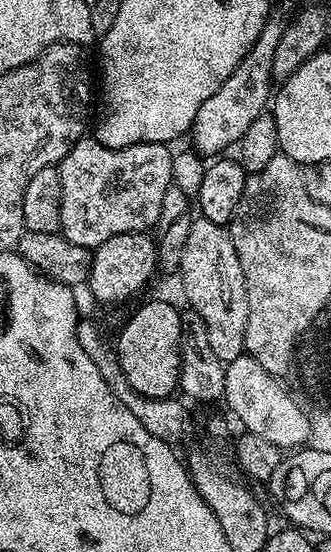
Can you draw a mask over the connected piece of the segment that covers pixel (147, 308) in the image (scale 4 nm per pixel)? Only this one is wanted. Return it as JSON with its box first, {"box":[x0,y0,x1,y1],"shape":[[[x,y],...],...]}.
{"box":[116,301,182,397],"shape":[[[146,301],[126,321],[116,348],[124,375],[140,395],[169,397],[178,389],[182,358],[182,314],[166,301]]]}

